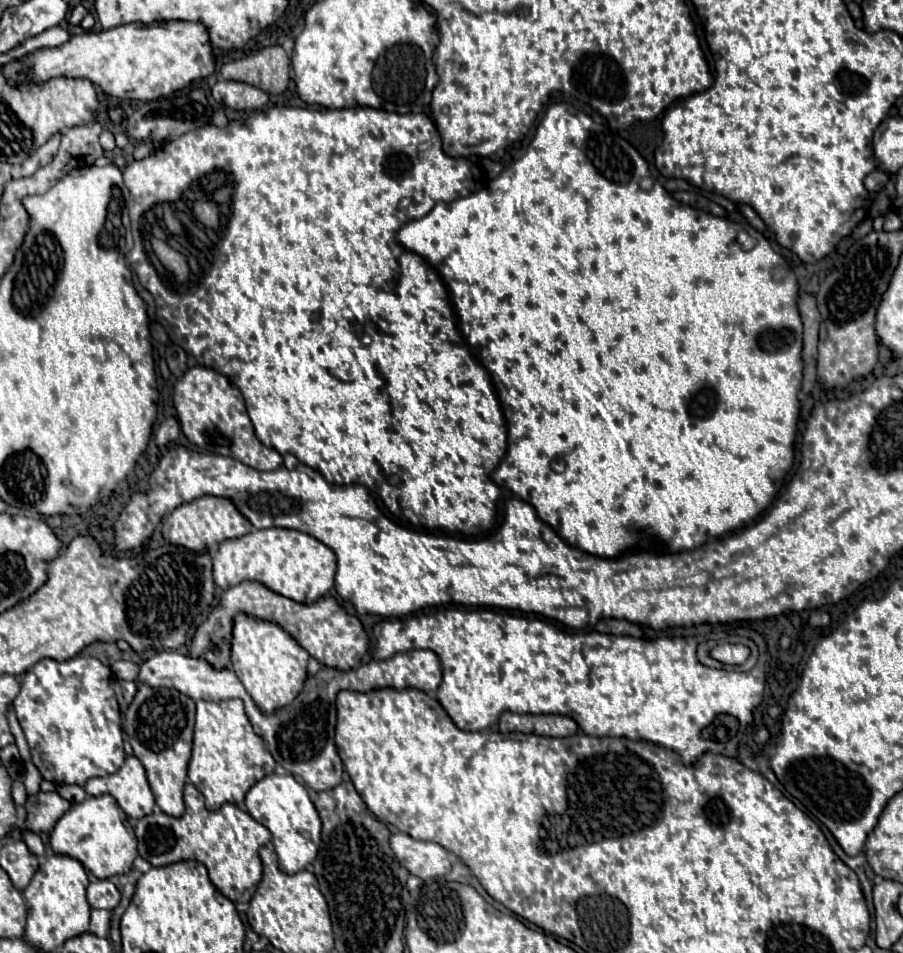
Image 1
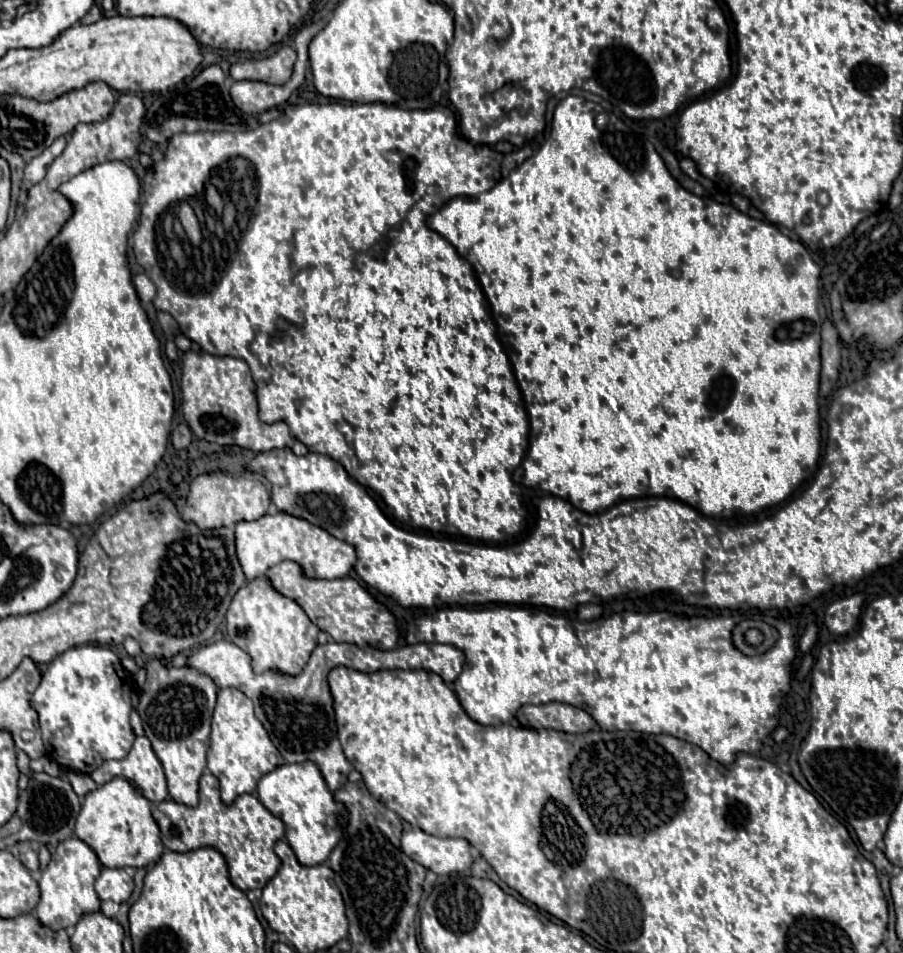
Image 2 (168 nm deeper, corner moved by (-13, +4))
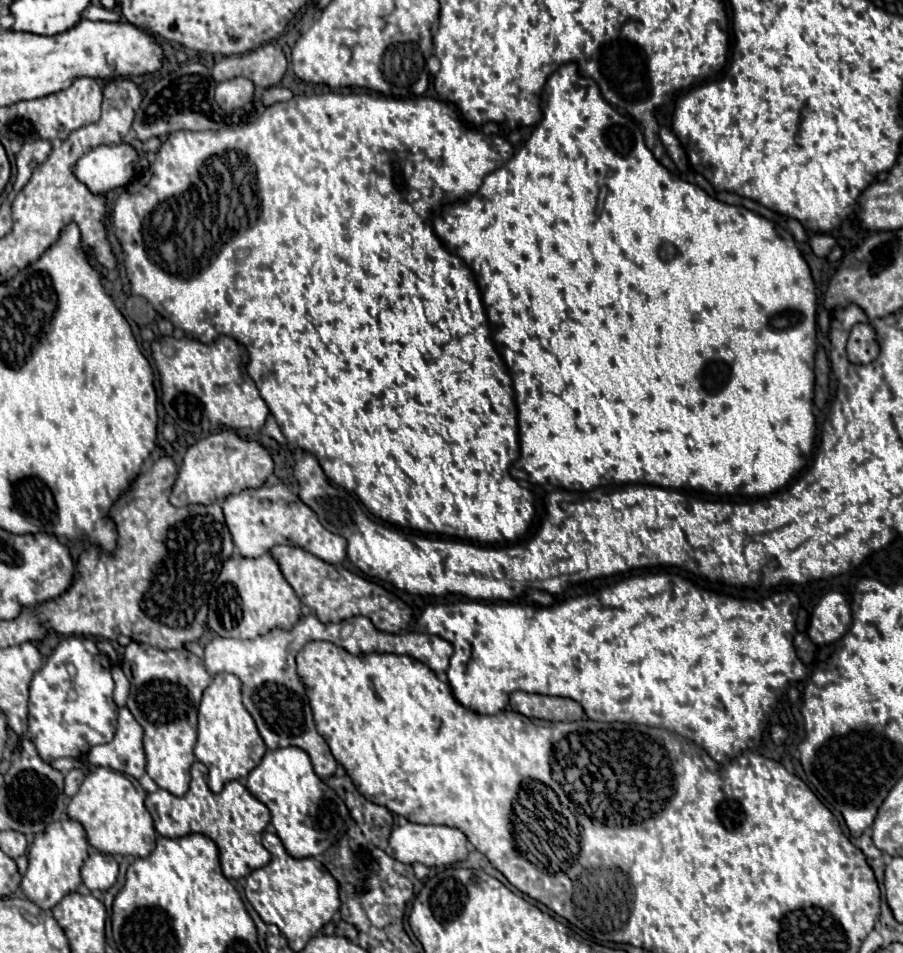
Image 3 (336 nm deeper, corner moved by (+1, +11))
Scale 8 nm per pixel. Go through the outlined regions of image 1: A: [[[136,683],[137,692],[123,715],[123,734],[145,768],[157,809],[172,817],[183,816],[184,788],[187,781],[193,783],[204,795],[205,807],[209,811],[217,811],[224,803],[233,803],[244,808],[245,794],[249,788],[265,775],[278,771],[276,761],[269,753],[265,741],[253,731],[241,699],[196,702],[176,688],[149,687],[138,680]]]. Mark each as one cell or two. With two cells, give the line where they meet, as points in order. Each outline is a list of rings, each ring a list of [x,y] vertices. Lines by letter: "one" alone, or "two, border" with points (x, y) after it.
A: two, border (196, 702), (191, 756), (187, 763), (187, 780)

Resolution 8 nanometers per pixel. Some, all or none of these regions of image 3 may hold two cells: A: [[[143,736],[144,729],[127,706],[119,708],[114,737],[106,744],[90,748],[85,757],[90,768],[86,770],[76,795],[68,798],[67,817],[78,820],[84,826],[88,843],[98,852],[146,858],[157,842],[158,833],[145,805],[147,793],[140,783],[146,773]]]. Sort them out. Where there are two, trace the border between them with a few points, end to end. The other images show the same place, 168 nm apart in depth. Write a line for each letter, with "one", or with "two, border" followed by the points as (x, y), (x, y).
A: two, border (90, 768), (103, 765), (139, 780)

